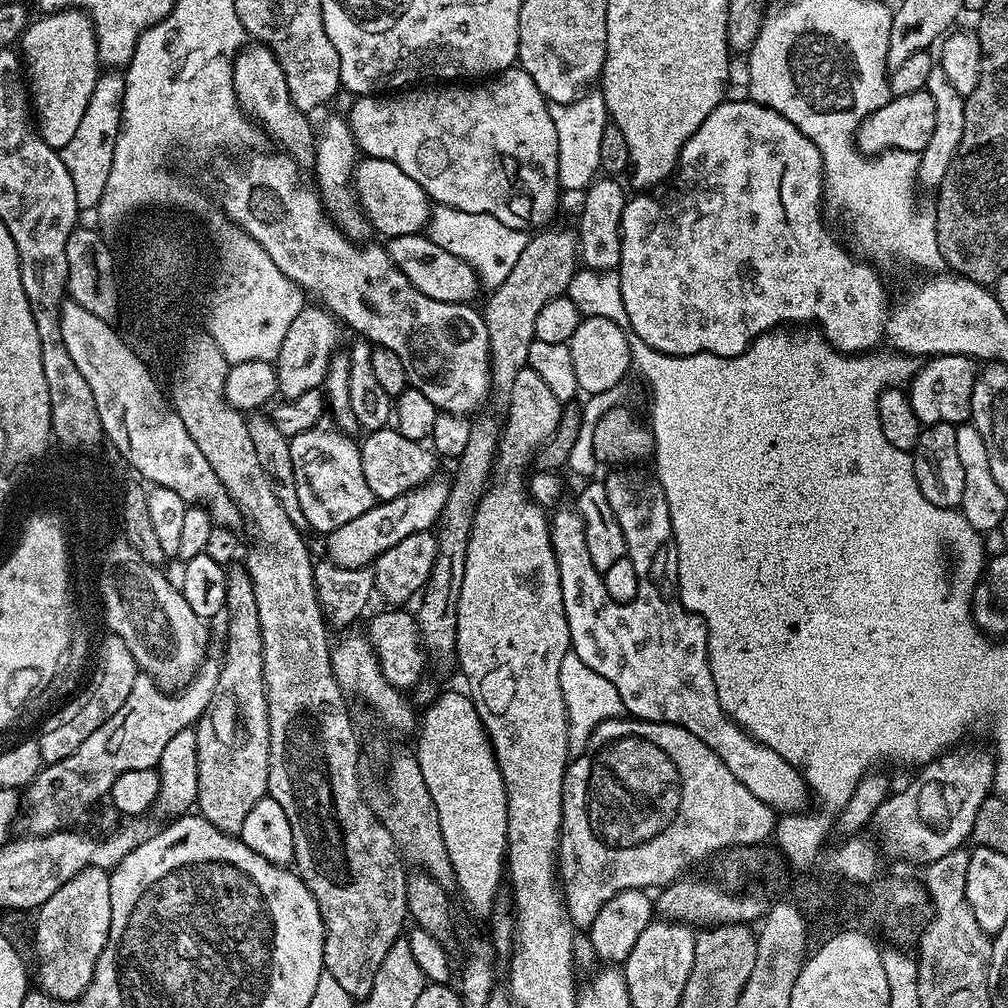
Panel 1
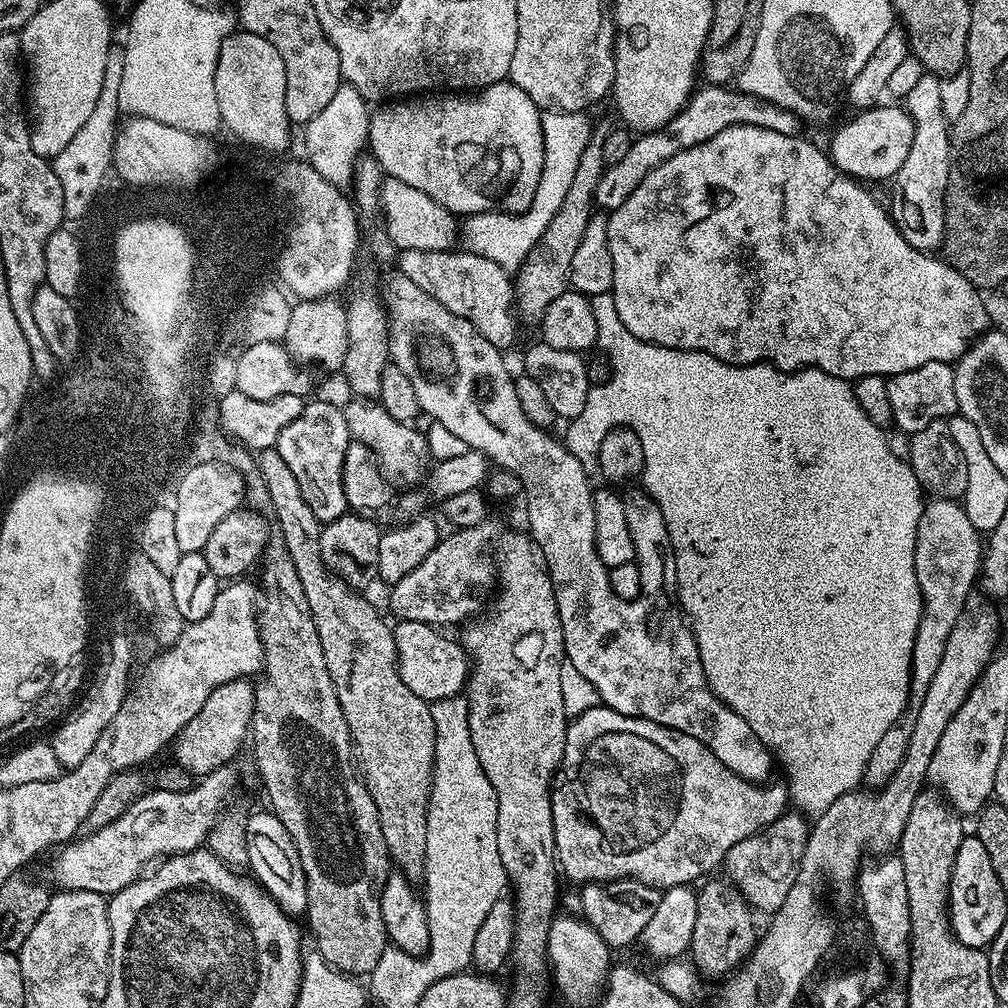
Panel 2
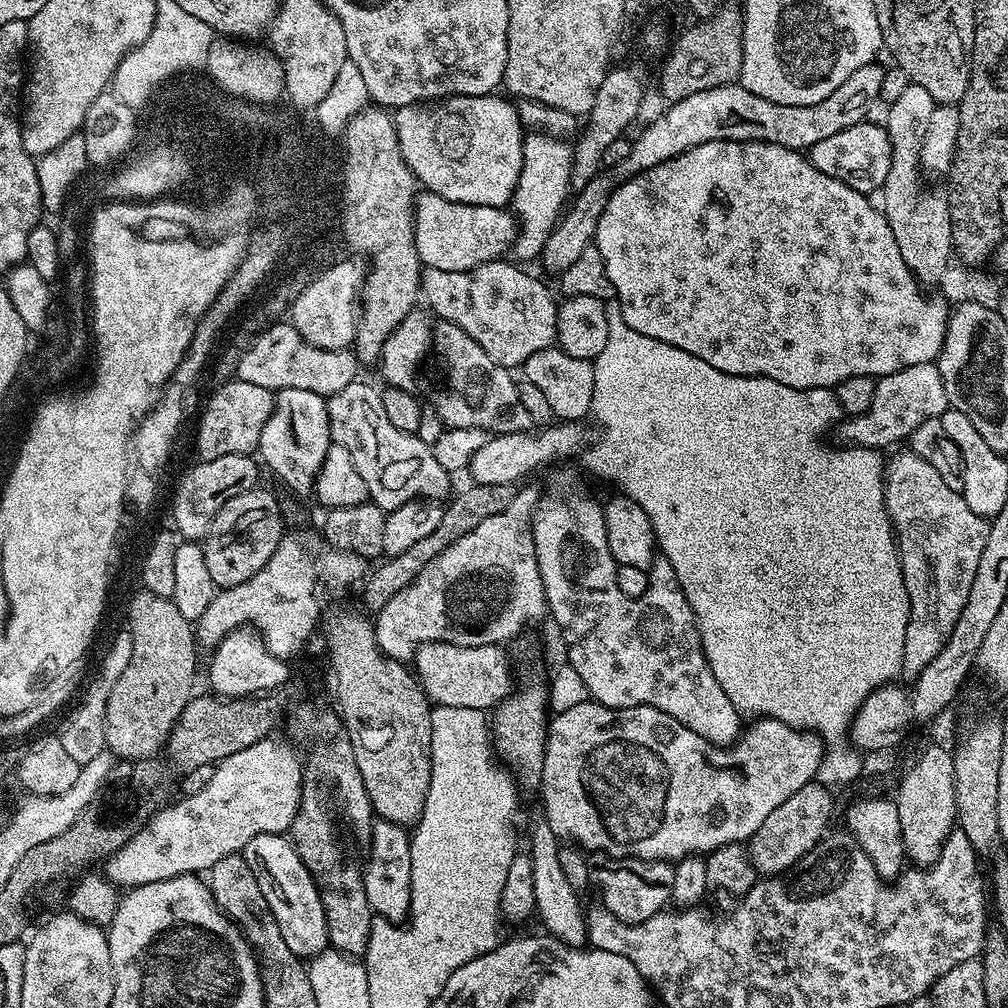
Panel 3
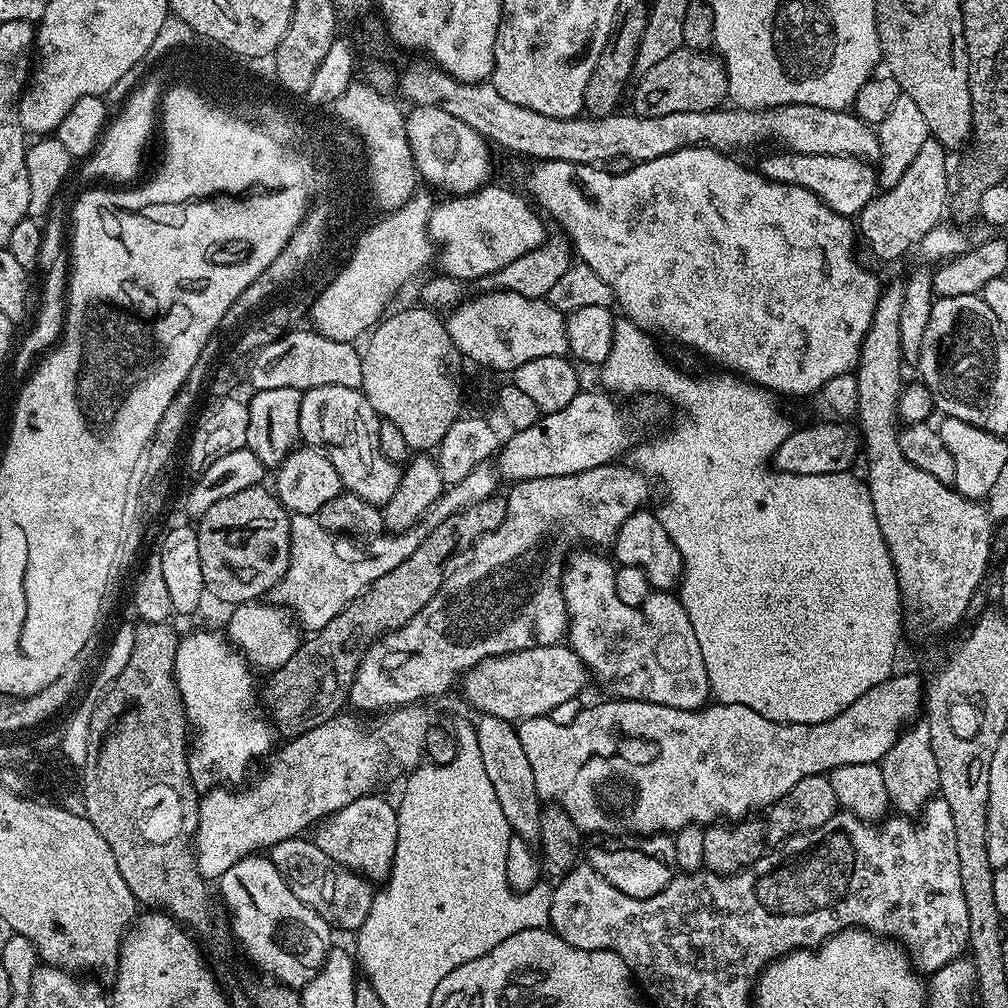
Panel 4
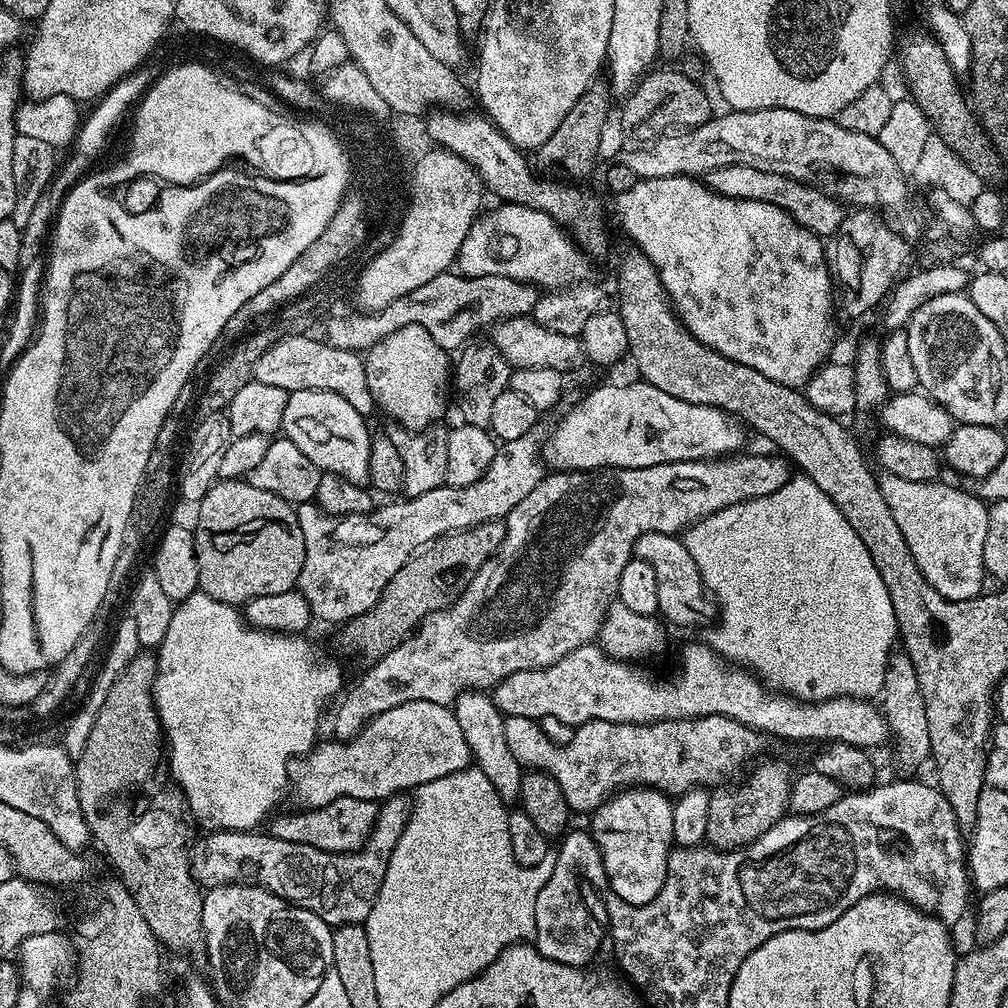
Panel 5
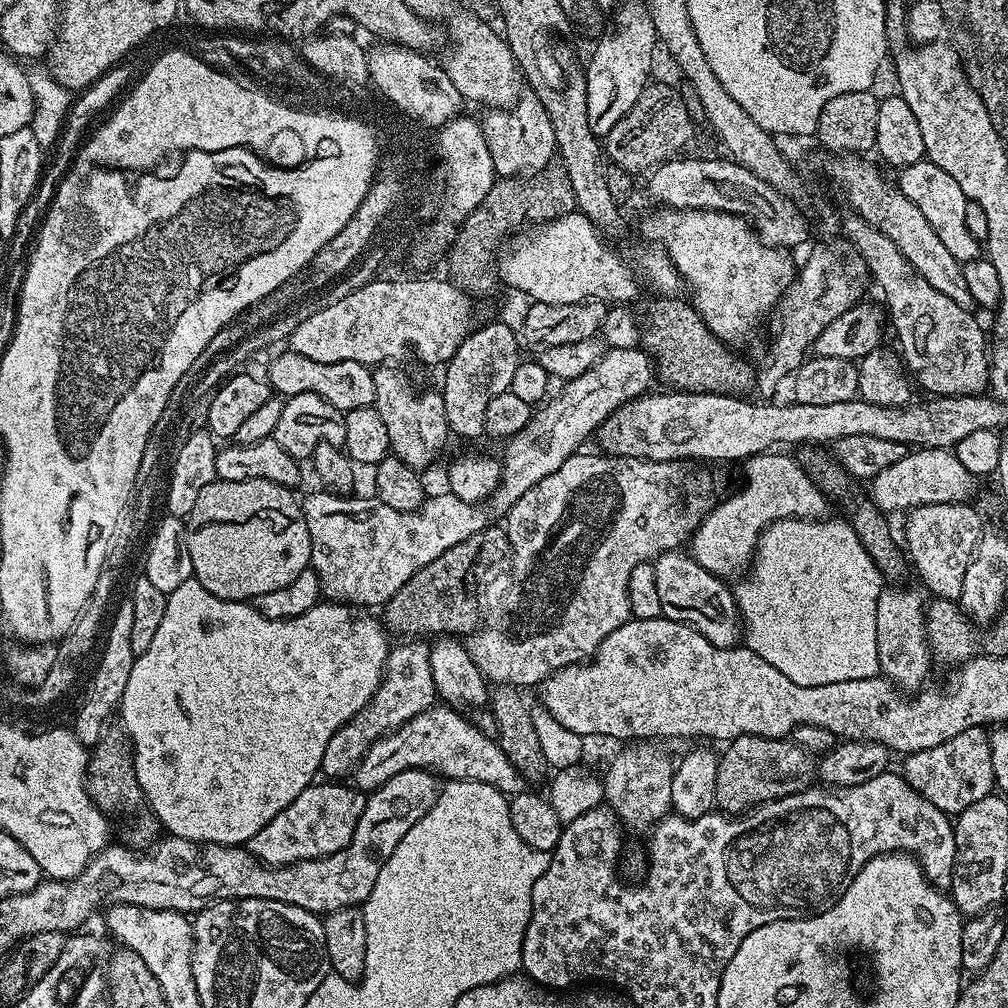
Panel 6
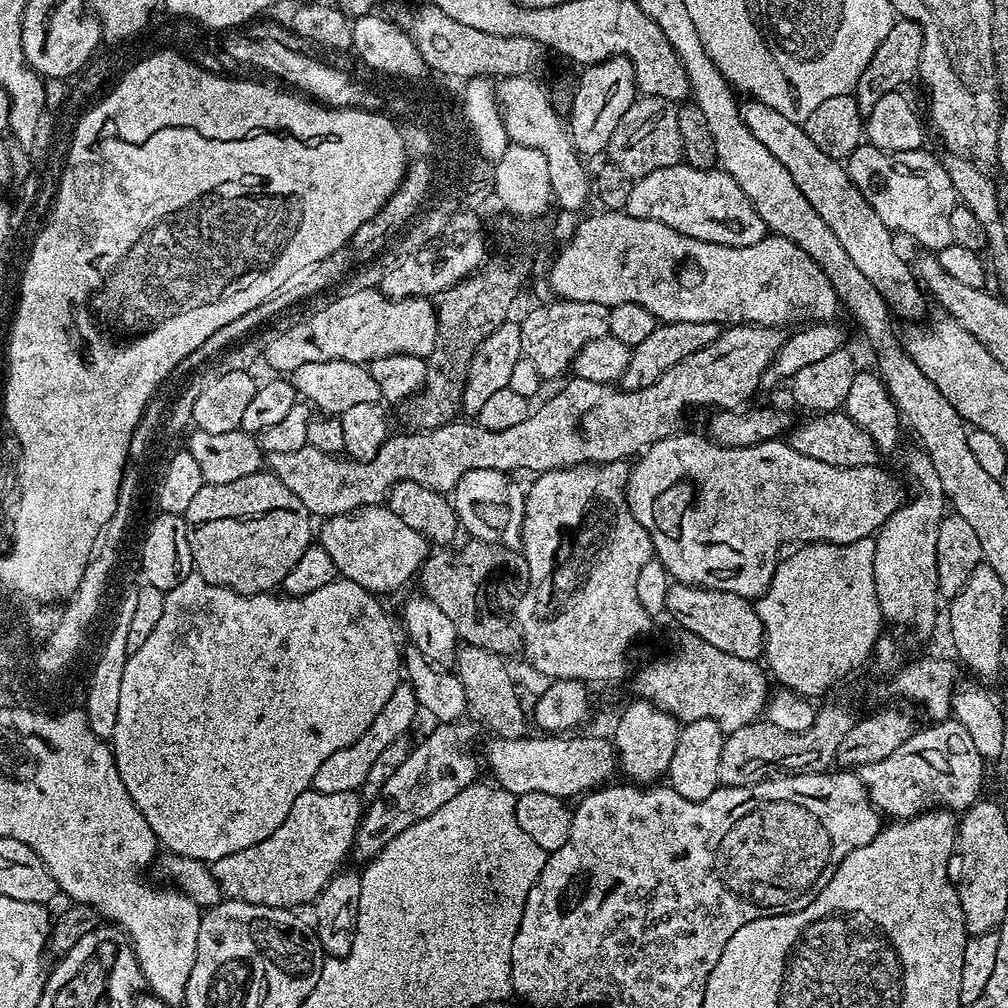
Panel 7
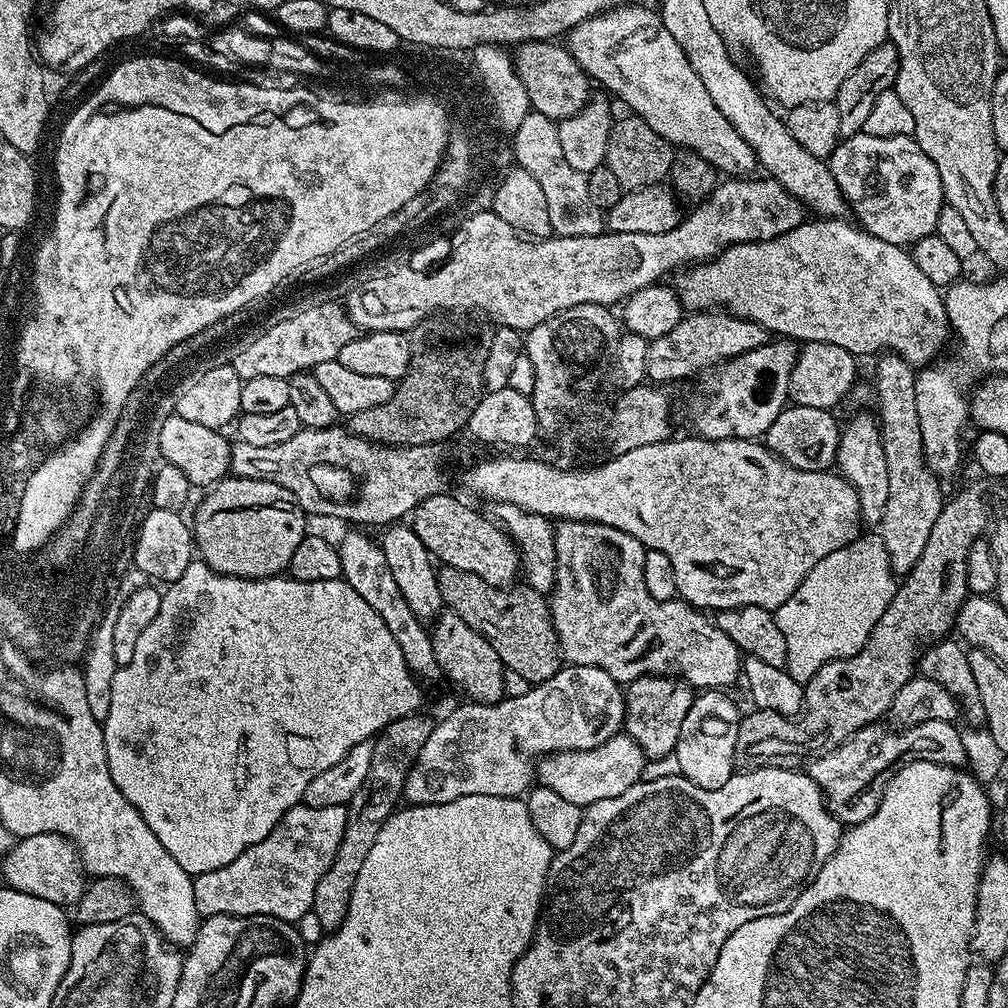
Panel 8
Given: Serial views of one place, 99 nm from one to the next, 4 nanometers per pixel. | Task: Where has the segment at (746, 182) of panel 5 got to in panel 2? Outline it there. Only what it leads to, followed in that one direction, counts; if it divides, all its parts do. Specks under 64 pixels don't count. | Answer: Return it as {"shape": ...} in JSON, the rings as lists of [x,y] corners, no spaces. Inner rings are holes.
{"shape":[[[879,104],[863,109],[834,134],[828,153],[832,163],[844,175],[860,182],[890,180],[901,169],[914,138],[913,120],[905,107]]]}

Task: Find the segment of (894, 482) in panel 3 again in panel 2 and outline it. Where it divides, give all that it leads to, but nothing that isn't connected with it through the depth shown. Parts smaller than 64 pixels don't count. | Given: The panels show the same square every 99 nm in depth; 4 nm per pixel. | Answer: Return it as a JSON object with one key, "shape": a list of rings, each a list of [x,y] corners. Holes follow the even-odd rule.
{"shape":[[[932,498],[925,503],[916,531],[914,564],[916,581],[924,599],[924,613],[914,638],[908,707],[898,722],[894,722],[894,726],[882,734],[878,746],[870,750],[863,783],[872,790],[886,786],[886,782],[894,778],[898,766],[902,766],[902,758],[906,758],[906,746],[910,746],[910,730],[914,730],[916,715],[918,710],[922,710],[926,690],[930,690],[930,682],[934,682],[934,674],[938,674],[938,666],[942,666],[946,642],[960,621],[966,598],[977,587],[982,572],[982,533],[970,523],[970,518],[966,518],[963,503],[943,498]]]}

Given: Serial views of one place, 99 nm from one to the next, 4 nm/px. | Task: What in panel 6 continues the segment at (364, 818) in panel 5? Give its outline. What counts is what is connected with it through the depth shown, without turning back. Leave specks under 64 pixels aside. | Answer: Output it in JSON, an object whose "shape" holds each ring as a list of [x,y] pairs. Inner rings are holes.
{"shape":[[[348,782],[320,783],[309,784],[286,810],[282,810],[282,814],[274,814],[274,818],[248,840],[246,847],[257,860],[271,868],[283,868],[303,860],[321,860],[349,844],[368,796]]]}

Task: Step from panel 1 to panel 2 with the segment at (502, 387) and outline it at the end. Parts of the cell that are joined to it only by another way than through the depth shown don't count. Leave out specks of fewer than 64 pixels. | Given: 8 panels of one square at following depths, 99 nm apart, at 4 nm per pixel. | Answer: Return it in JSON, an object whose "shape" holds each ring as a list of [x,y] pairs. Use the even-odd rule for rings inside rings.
{"shape":[[[600,126],[593,127],[592,137],[582,150],[582,158],[578,158],[578,170],[574,174],[570,191],[562,206],[554,213],[550,226],[546,226],[546,234],[530,250],[530,254],[522,262],[522,266],[514,276],[514,311],[519,323],[539,325],[546,314],[546,306],[558,298],[558,294],[569,291],[568,272],[570,262],[574,262],[574,250],[578,250],[578,242],[582,242],[582,234],[586,230],[586,222],[594,215],[594,203],[600,175],[606,167],[604,160],[604,132]]]}

